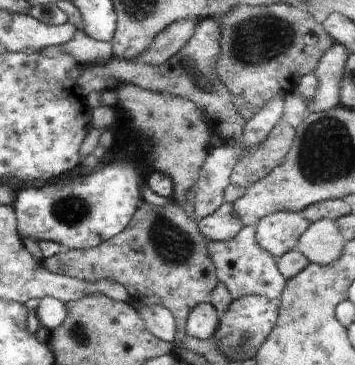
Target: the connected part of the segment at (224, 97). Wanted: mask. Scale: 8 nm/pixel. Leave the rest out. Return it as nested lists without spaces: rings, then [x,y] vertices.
[[[203,19],[196,26],[190,42],[187,41],[183,48],[180,48],[162,65],[111,58],[105,63],[88,64],[85,72],[78,78],[78,83],[84,90],[84,94],[88,94],[93,91],[104,91],[107,81],[115,77],[123,83],[131,83],[151,92],[192,100],[201,108],[212,136],[221,137],[224,140],[224,145],[230,145],[240,139],[245,120],[239,115],[239,110],[232,99],[232,93],[225,88],[212,69],[217,55],[220,55],[220,25],[215,19]]]

